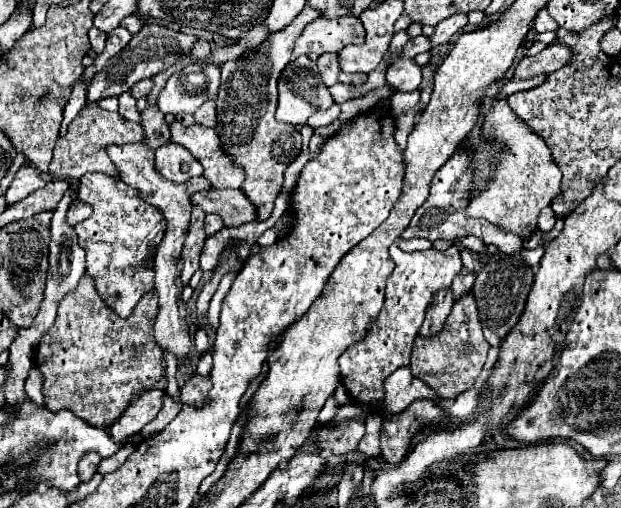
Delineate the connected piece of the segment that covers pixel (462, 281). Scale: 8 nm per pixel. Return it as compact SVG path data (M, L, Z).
M463 269L455 279L453 279L453 285L451 285L451 289L453 289L453 295L455 297L461 297L463 293L467 293L471 287L473 287L473 283L475 283L475 273L473 271L467 271L467 269Z

